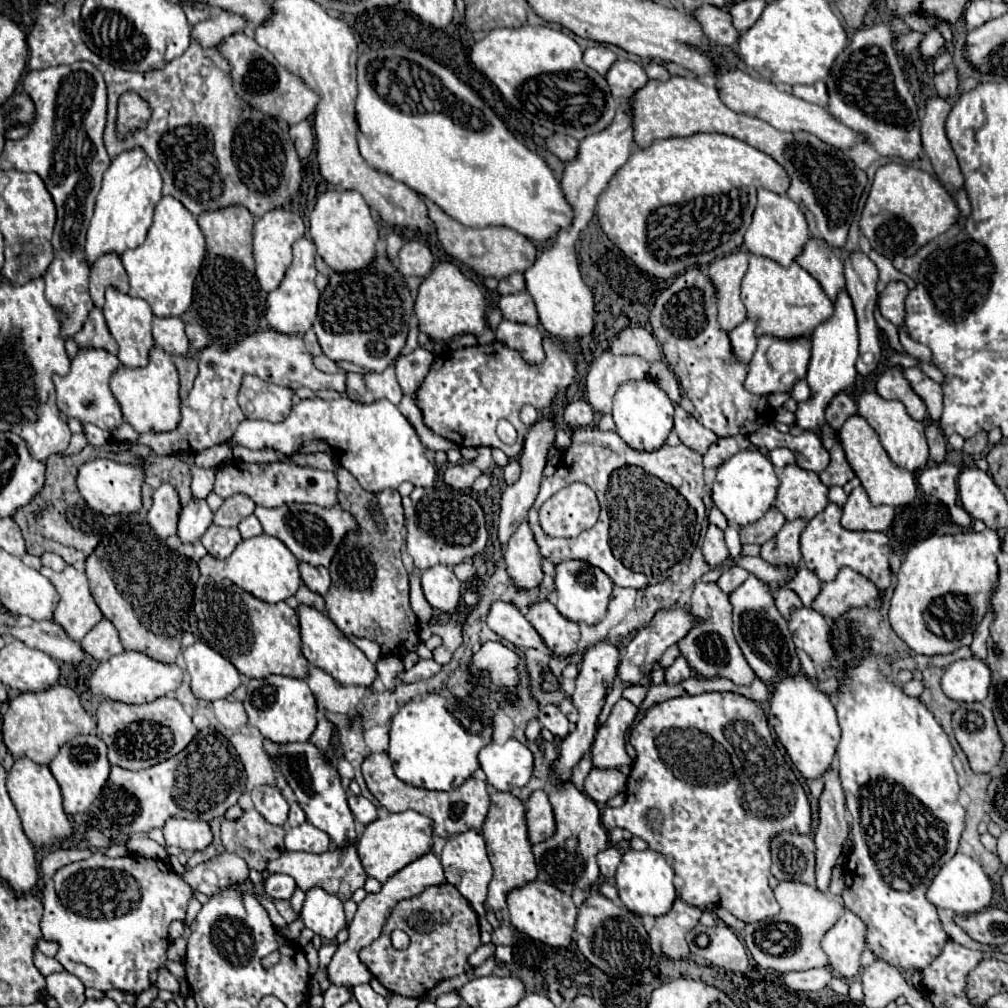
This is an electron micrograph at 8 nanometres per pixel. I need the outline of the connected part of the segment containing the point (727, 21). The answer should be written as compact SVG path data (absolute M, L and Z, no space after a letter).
M701 5L693 13L693 19L701 25L705 39L717 47L733 47L739 33L731 25L731 17L727 17L727 9L719 9L713 5Z

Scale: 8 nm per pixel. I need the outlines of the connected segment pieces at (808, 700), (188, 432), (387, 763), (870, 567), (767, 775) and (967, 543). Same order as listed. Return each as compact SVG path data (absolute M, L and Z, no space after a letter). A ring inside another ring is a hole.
M803 673L781 679L775 683L769 709L769 725L777 733L781 745L785 747L791 763L805 779L819 779L831 767L831 761L837 753L841 729L837 723L835 707L829 697L821 691L815 691L815 683Z
M267 329L261 333L249 335L231 347L225 347L223 343L217 341L205 347L199 355L199 375L195 379L195 385L189 397L181 403L179 427L171 433L139 435L137 443L151 447L155 455L165 457L175 453L195 455L203 449L229 441L235 429L239 427L239 423L245 421L245 415L241 407L237 405L237 391L241 387L245 373L251 373L259 379L265 379L269 383L289 387L289 389L297 389L297 387L309 387L311 391L335 389L339 393L347 389L347 375L343 371L331 375L331 373L319 371L313 365L313 357L299 335L285 335L275 329Z
M387 753L369 755L363 761L363 779L367 783L367 789L373 793L373 797L387 811L397 813L397 811L413 809L417 813L423 813L433 821L433 833L439 837L451 837L451 835L463 833L467 829L481 829L481 825L485 823L487 811L489 811L489 805L491 805L491 799L487 793L487 783L473 779L473 777L467 779L461 787L457 787L453 791L427 791L427 789L419 789L419 787L403 783L395 777L391 759L387 757Z
M829 503L821 513L817 513L807 527L801 533L801 555L803 563L809 571L813 571L821 583L833 581L841 567L851 567L859 575L867 577L879 591L879 595L885 595L885 591L893 583L893 573L889 567L889 557L893 553L891 539L883 531L849 531L839 525L841 519L841 507L835 503Z
M739 693L675 697L649 707L645 717L631 727L629 743L635 747L637 757L627 777L627 801L619 809L603 809L605 829L623 827L635 837L645 839L649 849L661 853L683 879L681 897L689 905L705 909L707 903L713 903L745 923L777 915L779 905L767 883L771 841L783 831L811 833L811 809L803 787L771 735L761 705ZM651 807L665 813L665 825L657 833L643 819L643 813Z
M987 527L983 533L933 535L907 553L897 573L889 621L915 653L941 655L971 645L973 631L983 621L987 597L997 581L995 555L999 545L997 529Z

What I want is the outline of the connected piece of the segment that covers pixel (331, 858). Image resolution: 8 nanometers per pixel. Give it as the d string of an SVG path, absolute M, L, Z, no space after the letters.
M349 845L349 847L343 847L343 849L333 849L333 851L327 851L327 853L319 853L319 855L305 853L305 851L281 853L279 859L269 861L267 871L269 873L287 873L295 879L297 887L301 887L303 891L309 891L313 887L321 887L327 893L339 897L341 901L347 901L355 893L355 889L365 885L365 879L367 879L367 873L361 867L355 845Z

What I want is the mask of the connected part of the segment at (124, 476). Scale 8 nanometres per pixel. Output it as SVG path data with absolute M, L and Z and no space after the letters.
M95 459L85 463L77 475L77 487L87 505L103 515L133 515L141 509L141 485L145 477L145 459L135 465L121 465L109 459Z

